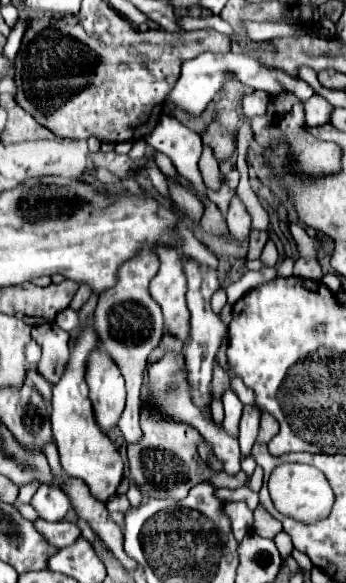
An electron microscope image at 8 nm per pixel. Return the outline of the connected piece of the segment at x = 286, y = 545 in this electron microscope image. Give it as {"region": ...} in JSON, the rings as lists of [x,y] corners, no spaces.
{"region":[[[282,532],[282,534],[278,534],[278,536],[274,538],[274,542],[276,542],[276,548],[278,548],[280,554],[282,554],[282,560],[286,560],[286,558],[292,554],[292,550],[294,550],[290,536],[288,536],[286,532]]]}

